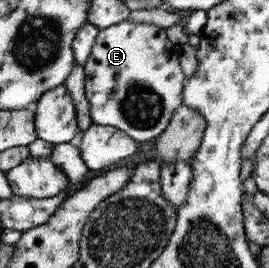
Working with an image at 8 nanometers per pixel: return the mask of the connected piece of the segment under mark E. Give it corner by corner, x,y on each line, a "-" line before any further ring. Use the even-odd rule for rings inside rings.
124,20
101,29
83,66
93,123
125,131
137,142
155,140
182,105
184,70
178,59
178,45
168,41
166,28

